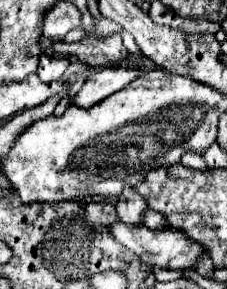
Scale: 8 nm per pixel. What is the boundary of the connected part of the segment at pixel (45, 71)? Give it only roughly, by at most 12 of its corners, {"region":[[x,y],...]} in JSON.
{"region":[[40,55],[38,77],[44,83],[62,79],[70,61]]}

